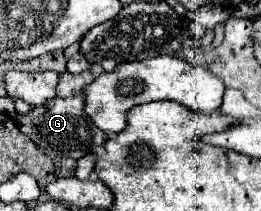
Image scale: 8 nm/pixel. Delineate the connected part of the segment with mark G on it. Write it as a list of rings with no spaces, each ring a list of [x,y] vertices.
[[[74,95],[74,97],[54,97],[50,99],[46,105],[40,107],[32,107],[30,113],[26,115],[18,115],[16,117],[18,129],[38,147],[72,157],[72,159],[80,159],[82,155],[90,153],[92,147],[96,145],[104,145],[106,135],[92,125],[92,121],[86,121],[86,113],[82,113],[82,95]]]

